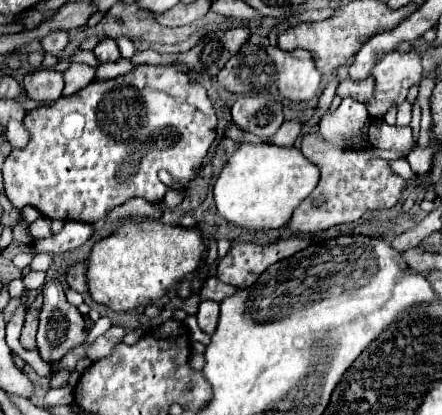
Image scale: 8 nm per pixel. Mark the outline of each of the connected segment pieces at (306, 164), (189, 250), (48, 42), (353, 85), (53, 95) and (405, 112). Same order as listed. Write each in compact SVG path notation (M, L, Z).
M248 143L240 145L222 169L214 185L214 203L218 215L236 227L280 229L288 223L292 211L314 191L318 177L318 167L296 147Z
M154 219L122 225L110 237L92 247L88 257L88 289L96 303L114 311L130 311L162 299L170 289L204 265L206 245L202 233Z
M54 31L42 39L44 53L54 55L54 57L60 57L60 53L64 51L66 45L68 45L68 33L66 31Z
M346 77L338 85L336 93L342 97L342 91L346 91L346 95L352 97L352 99L356 99L356 101L368 103L374 97L374 81L372 81L372 77L368 77L366 81L352 81L350 77Z
M40 67L40 69L36 69L24 77L26 97L40 101L40 103L58 101L62 89L64 89L64 77L60 71Z
M404 101L404 105L398 107L396 125L410 125L410 119L412 119L412 105L410 105L410 101Z

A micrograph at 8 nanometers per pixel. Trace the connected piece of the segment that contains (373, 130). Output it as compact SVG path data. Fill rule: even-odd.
M382 119L372 121L370 125L370 143L378 149L388 149L388 151L398 151L398 153L408 153L414 147L414 133L412 127L392 127L384 123Z

